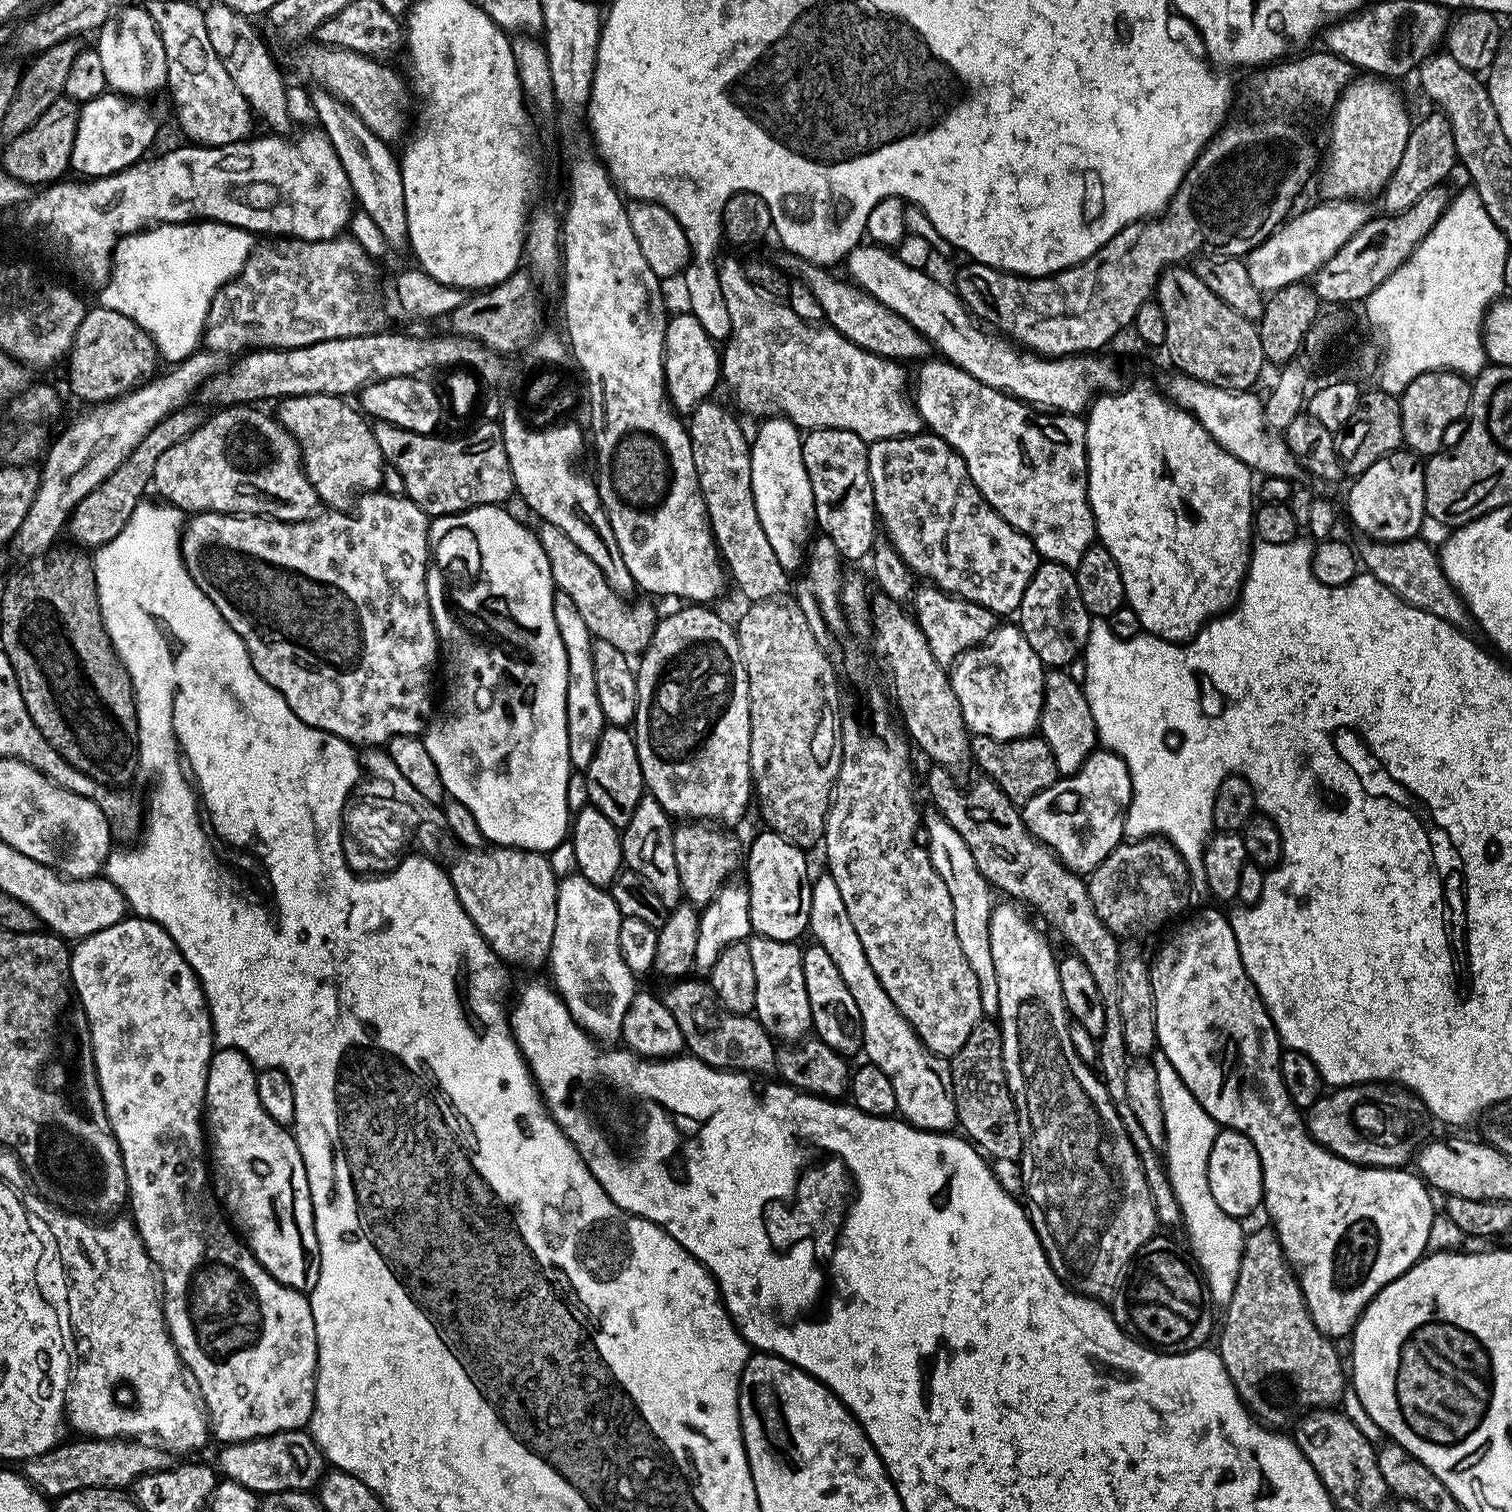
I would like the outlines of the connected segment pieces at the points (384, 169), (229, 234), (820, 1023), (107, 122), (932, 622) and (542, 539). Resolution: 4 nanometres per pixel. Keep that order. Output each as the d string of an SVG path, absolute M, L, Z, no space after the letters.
M319 90L313 96L310 96L310 108L320 121L319 127L330 138L330 142L334 146L334 150L338 154L338 158L342 162L342 166L346 170L346 178L350 178L350 186L355 203L372 219L374 227L380 231L380 236L392 248L409 247L408 243L408 219L406 218L406 202L404 201L404 187L402 186L402 174L400 173L400 161L397 153L392 153L392 148L387 143L379 140L367 128L366 123L362 122L362 118L348 104L344 104L340 97L332 95L327 90Z
M161 222L147 230L124 234L115 241L112 249L112 273L108 275L107 284L99 289L99 307L109 308L133 320L155 342L157 353L163 359L165 356L169 365L179 364L201 347L212 299L223 284L242 270L253 247L253 233L215 222Z
M812 942L809 943L809 948L805 947L802 952L802 978L806 978L806 994L810 998L810 1014L812 1015L812 1027L811 1031L814 1033L815 1039L826 1042L826 1046L830 1046L830 1050L834 1050L845 1058L852 1058L855 1052L859 1053L864 1047L864 1031L862 1030L862 1014L858 1011L858 1002L854 1002L853 996L850 994L850 990L846 986L846 981L842 979L842 973L838 971L836 963L830 959L830 954L824 949L821 944Z
M111 90L93 95L80 104L78 130L70 150L69 169L80 178L113 176L115 172L123 172L149 155L148 147L155 142L159 128L151 106L143 99L125 99Z
M931 582L921 583L915 589L910 608L916 625L920 627L922 634L926 634L926 646L930 646L930 654L934 654L934 658L942 666L955 664L963 652L983 644L998 626L997 613L981 604L953 596L951 592L944 592Z
M544 521L538 526L537 540L550 564L552 583L559 591L570 594L574 606L578 606L578 614L582 614L593 637L602 642L610 642L610 646L618 646L618 650L622 650L629 658L643 653L648 647L652 631L656 629L658 613L648 604L636 604L631 608L624 601L627 599L616 592L610 582L606 582L602 570L598 570L598 566L594 566L594 562L590 562L590 558L586 558L586 554L582 554L582 550L578 550L578 546L574 546L574 542L570 542L562 530L553 523Z

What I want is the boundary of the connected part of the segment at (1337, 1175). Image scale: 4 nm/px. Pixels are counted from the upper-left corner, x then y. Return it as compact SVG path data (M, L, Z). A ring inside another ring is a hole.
M1204 908L1189 924L1184 924L1164 945L1156 956L1156 961L1151 961L1152 985L1154 986L1154 998L1156 999L1156 1043L1159 1051L1168 1059L1170 1066L1182 1078L1182 1082L1198 1098L1200 1108L1206 1110L1216 1119L1221 1129L1242 1132L1258 1150L1260 1165L1264 1171L1264 1198L1262 1201L1263 1211L1268 1211L1271 1227L1274 1229L1280 1245L1284 1251L1284 1257L1292 1266L1292 1271L1298 1274L1300 1289L1304 1295L1304 1301L1308 1307L1310 1318L1314 1326L1323 1336L1337 1338L1347 1337L1356 1327L1360 1316L1364 1313L1364 1307L1375 1298L1394 1278L1398 1278L1406 1270L1410 1270L1413 1264L1425 1255L1430 1238L1430 1222L1434 1215L1432 1209L1432 1196L1429 1185L1415 1171L1404 1168L1365 1168L1363 1164L1352 1164L1333 1152L1328 1151L1322 1145L1313 1140L1307 1127L1302 1123L1301 1109L1293 1104L1290 1094L1286 1094L1286 1086L1282 1082L1280 1073L1280 1053L1282 1045L1280 1035L1276 1032L1274 1022L1250 978L1246 974L1246 966L1242 966L1242 954L1238 954L1238 942L1234 938L1232 921L1227 915L1223 916L1216 908Z

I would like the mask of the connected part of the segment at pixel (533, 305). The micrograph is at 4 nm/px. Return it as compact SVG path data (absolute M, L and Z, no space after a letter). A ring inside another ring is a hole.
M517 270L501 284L469 295L447 317L446 322L452 327L449 329L457 336L477 340L479 344L484 344L490 350L501 354L518 351L520 343L529 339L528 332L537 331L536 323L540 320L540 304L536 301L536 292L532 289L532 284L534 285L533 277L527 271Z

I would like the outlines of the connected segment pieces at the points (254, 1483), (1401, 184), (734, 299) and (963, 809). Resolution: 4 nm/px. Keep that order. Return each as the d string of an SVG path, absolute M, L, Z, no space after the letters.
M304 1430L255 1436L253 1440L224 1444L221 1449L218 1468L223 1479L238 1482L257 1494L280 1491L306 1492L315 1489L326 1475L324 1451Z
M1442 114L1435 115L1426 117L1421 124L1420 121L1413 123L1410 142L1406 142L1406 154L1402 154L1402 162L1398 162L1398 170L1394 170L1387 186L1382 189L1382 197L1384 196L1383 211L1387 215L1397 216L1400 212L1410 210L1410 206L1414 206L1414 202L1418 202L1418 198L1422 198L1422 194L1426 194L1426 190L1441 187L1445 183L1444 179L1452 171L1457 171L1456 147L1454 146L1452 131L1448 125L1448 119Z
M721 259L718 264L719 278L721 282L722 295L725 298L726 309L730 317L730 337L723 343L720 352L720 372L723 383L727 384L735 404L746 414L758 416L768 408L768 403L776 403L785 417L790 419L800 430L811 430L814 428L837 428L838 430L850 430L858 434L866 442L874 440L889 440L895 436L915 436L918 432L918 417L913 401L904 393L904 372L895 360L886 360L882 356L876 356L873 352L863 352L857 344L850 342L842 334L838 334L831 326L817 326L808 323L798 316L783 299L765 296L763 292L750 286L750 282L744 273L743 263L738 259Z
M939 766L929 767L928 792L932 795L935 811L962 834L962 842L970 846L970 854L974 854L974 862L978 862L978 870L993 889L1005 892L1005 897L1025 900L1033 904L1044 915L1045 920L1053 924L1064 935L1071 951L1086 962L1094 983L1098 985L1098 994L1102 994L1102 1006L1106 1010L1106 1026L1098 1038L1096 1046L1096 1064L1098 1075L1103 1080L1114 1106L1118 1110L1118 1118L1122 1118L1122 1126L1126 1126L1126 1134L1134 1146L1140 1159L1140 1165L1146 1176L1146 1186L1150 1190L1152 1205L1156 1211L1157 1221L1168 1228L1183 1225L1182 1206L1178 1206L1178 1198L1174 1198L1174 1186L1170 1182L1167 1169L1162 1163L1161 1153L1146 1138L1138 1118L1134 1118L1134 1110L1130 1110L1130 1102L1126 1102L1126 1074L1130 1057L1126 1050L1126 1038L1122 1038L1122 1013L1118 1011L1118 974L1120 973L1121 941L1098 918L1094 910L1094 902L1090 902L1090 894L1085 877L1079 872L1072 872L1037 836L1024 824L1021 809L992 780L979 778L969 788L955 788L953 777Z

